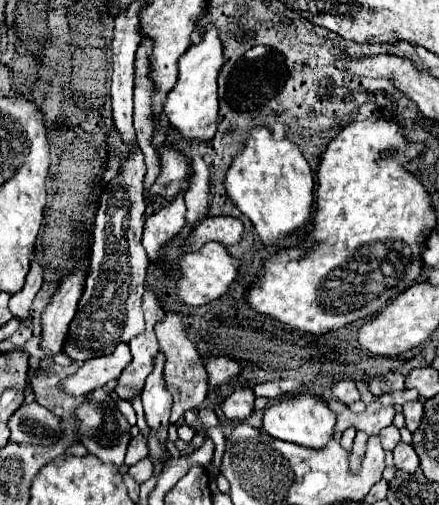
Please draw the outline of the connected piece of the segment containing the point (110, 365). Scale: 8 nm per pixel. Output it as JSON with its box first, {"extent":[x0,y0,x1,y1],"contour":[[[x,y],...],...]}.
{"extent":[61,344,131,396],"contour":[[[119,344],[113,354],[93,358],[85,362],[73,376],[61,380],[61,390],[71,396],[83,396],[95,388],[105,386],[111,380],[115,382],[129,362],[131,362],[129,346]]]}

